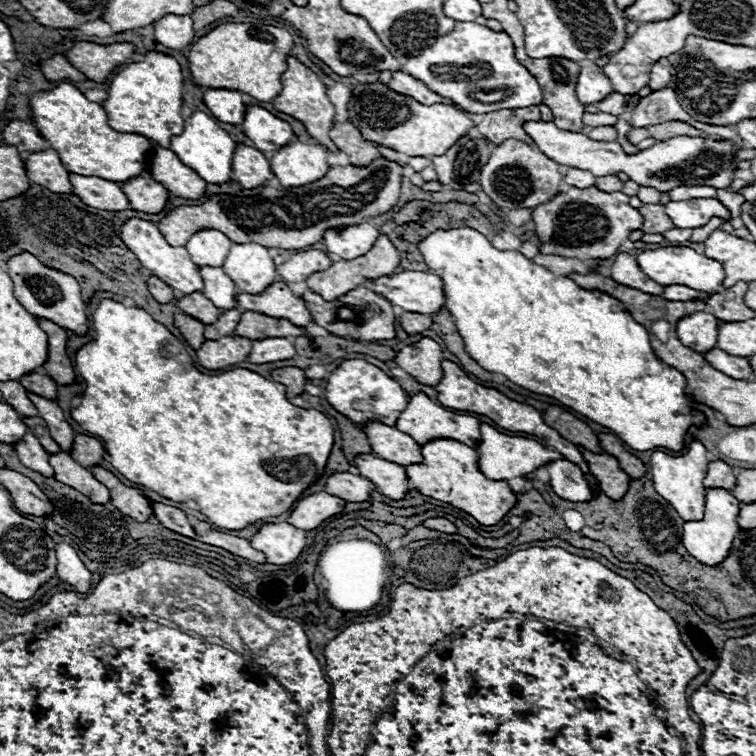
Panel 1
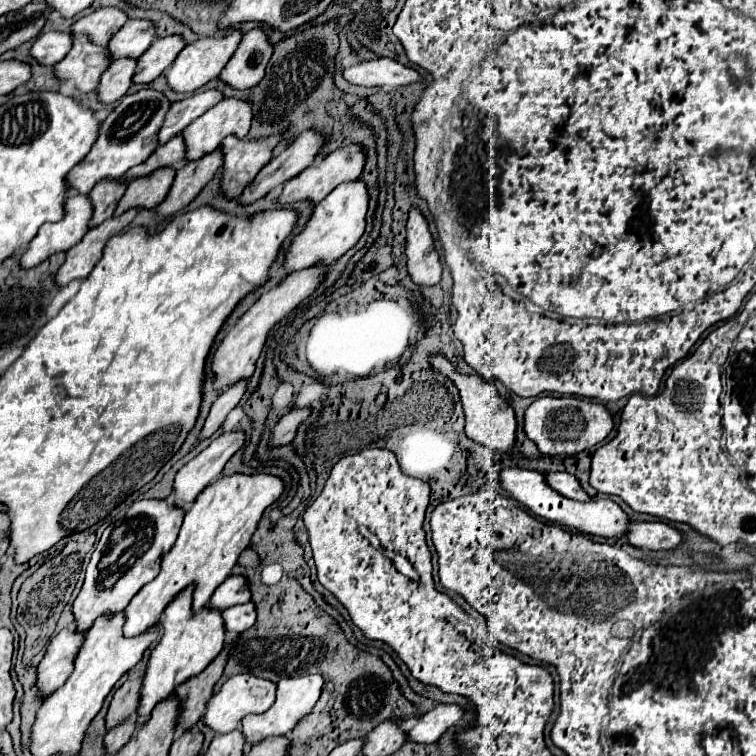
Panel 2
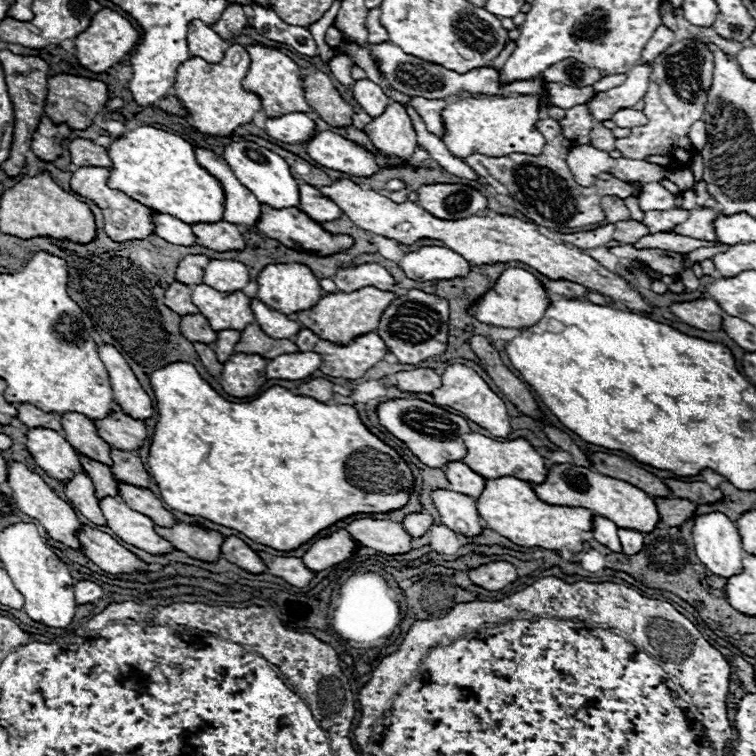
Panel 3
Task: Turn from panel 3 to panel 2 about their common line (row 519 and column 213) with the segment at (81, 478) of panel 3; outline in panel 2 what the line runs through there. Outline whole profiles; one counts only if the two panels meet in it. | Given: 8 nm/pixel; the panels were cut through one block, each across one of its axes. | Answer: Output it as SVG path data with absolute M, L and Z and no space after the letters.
M210 88L210 90L198 90L192 96L174 102L164 120L164 126L160 128L160 144L180 134L190 122L194 122L198 116L202 116L210 106L214 106L220 100L222 92L218 88Z

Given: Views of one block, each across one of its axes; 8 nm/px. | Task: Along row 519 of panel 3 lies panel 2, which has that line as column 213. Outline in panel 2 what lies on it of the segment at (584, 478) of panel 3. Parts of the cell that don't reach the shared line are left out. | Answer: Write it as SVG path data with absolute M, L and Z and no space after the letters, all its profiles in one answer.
M192 586L184 588L180 594L174 596L174 600L164 610L164 616L162 616L164 634L162 634L158 646L152 650L150 662L146 668L144 686L142 686L142 700L140 700L140 708L138 708L138 726L150 718L152 708L160 700L168 698L176 690L178 684L182 684L190 676L196 676L198 672L202 672L224 648L226 626L224 626L222 610L214 610L210 606L204 606L194 612L192 594L194 594Z

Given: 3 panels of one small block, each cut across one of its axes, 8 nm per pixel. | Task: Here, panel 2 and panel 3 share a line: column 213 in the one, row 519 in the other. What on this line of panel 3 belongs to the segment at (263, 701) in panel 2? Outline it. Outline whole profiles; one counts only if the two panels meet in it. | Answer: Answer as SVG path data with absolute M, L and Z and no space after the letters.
M720 512L702 514L692 528L694 548L702 564L716 576L736 576L742 572L742 540L736 524Z

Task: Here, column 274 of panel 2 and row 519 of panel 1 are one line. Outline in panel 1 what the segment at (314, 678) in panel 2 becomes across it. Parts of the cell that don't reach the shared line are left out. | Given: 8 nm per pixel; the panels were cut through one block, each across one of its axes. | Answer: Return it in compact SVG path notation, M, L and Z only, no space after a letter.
M706 488L706 504L704 504L704 518L702 520L692 520L692 522L684 522L684 534L682 534L682 542L686 546L686 550L702 564L720 564L726 556L728 550L732 546L732 540L738 532L738 524L736 524L736 516L738 516L738 506L740 502L732 496L732 492L724 490L724 488Z

